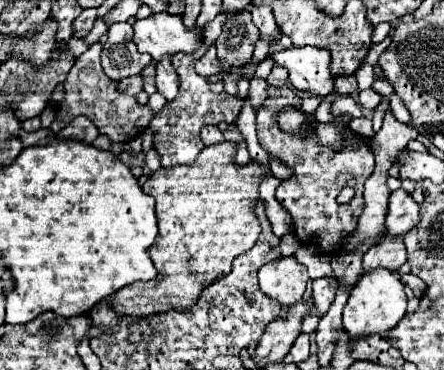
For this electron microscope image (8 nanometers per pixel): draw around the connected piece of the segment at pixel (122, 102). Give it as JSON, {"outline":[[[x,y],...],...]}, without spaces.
{"outline":[[[93,43],[83,55],[79,55],[75,59],[75,65],[67,73],[65,99],[59,105],[57,117],[51,125],[51,131],[55,135],[61,129],[65,129],[65,125],[69,125],[69,121],[73,117],[85,115],[97,125],[99,133],[105,133],[111,141],[129,141],[129,139],[137,137],[153,119],[155,113],[151,111],[149,105],[141,105],[135,97],[129,97],[127,93],[117,93],[117,81],[109,81],[109,77],[105,77],[101,63],[99,63],[101,49],[103,49],[101,43]]]}

